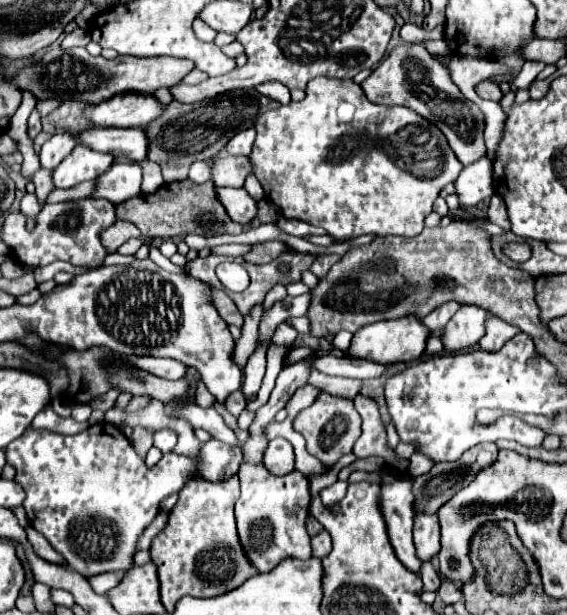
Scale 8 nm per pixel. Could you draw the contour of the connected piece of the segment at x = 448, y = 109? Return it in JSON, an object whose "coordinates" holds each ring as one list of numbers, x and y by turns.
{"coordinates":[[397,45,387,55,387,59,377,69,373,69,373,73,361,83,361,87,365,95,369,95,369,101,383,105,405,105,421,117,429,119,433,125,437,125,445,133,451,149,463,165,471,165,487,155,483,139,485,115,473,101,469,101,459,91,459,87,451,81,447,67,423,45]]}

